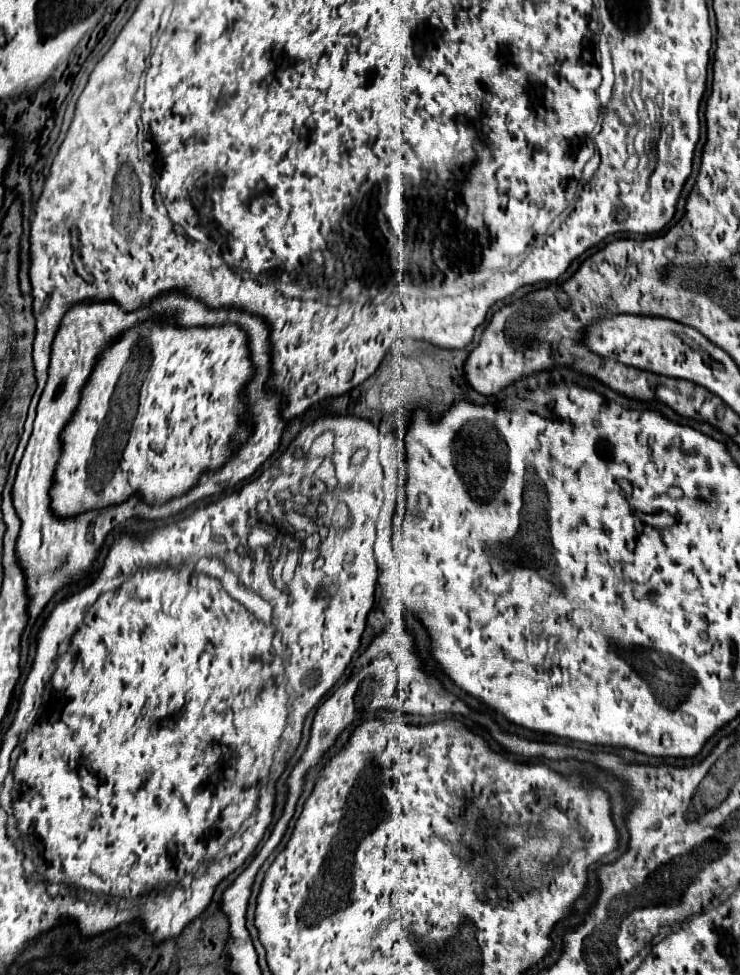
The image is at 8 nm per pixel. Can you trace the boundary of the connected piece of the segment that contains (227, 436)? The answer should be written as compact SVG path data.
M147 321L135 325L99 359L89 377L79 409L63 431L63 451L51 489L51 507L59 517L117 505L131 493L141 493L149 503L163 503L183 495L203 471L221 467L231 447L243 443L249 429L243 427L241 389L251 379L251 363L245 333L235 325L211 329L181 329Z

